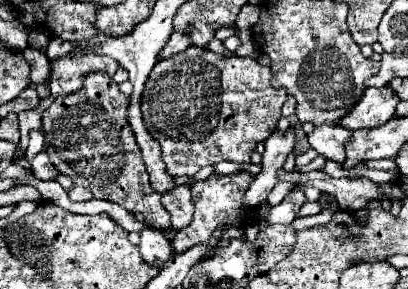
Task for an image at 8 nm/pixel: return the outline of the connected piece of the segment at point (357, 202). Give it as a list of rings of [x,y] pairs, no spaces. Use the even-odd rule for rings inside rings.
[[[283,168],[277,172],[279,181],[288,181],[292,184],[308,184],[318,188],[320,192],[328,192],[332,196],[336,196],[336,200],[340,202],[342,210],[348,212],[358,212],[360,208],[364,208],[364,204],[372,198],[378,196],[378,200],[384,200],[386,194],[380,192],[378,184],[370,182],[368,178],[332,178],[326,172],[308,172],[308,174],[300,174],[296,170],[286,172]]]

